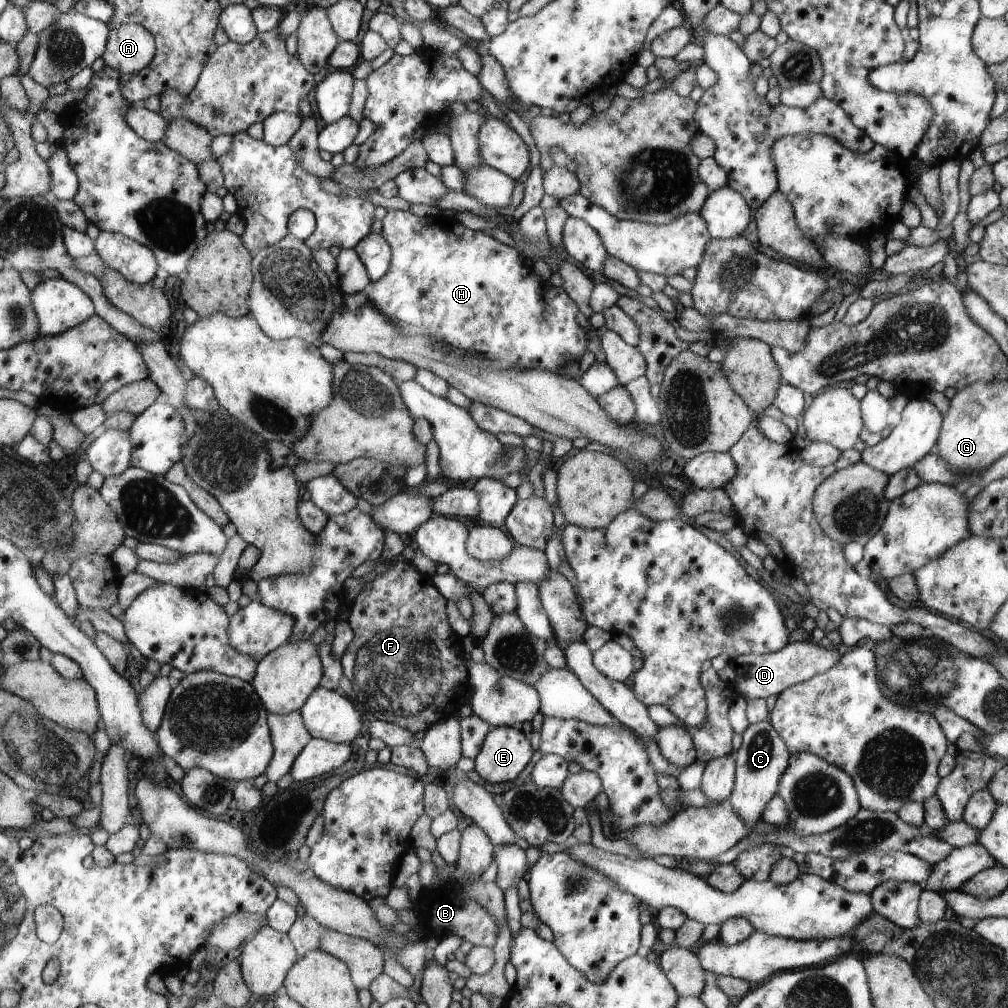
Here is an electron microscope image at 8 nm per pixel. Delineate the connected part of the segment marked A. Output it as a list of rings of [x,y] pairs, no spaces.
[[[124,24],[110,30],[102,60],[105,66],[124,74],[141,72],[156,56],[156,42],[150,31],[138,24]]]

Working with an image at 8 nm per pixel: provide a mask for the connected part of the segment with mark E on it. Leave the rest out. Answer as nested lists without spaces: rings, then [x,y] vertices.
[[[494,727],[474,758],[475,770],[486,782],[512,782],[526,768],[532,754],[534,748],[520,730]]]

